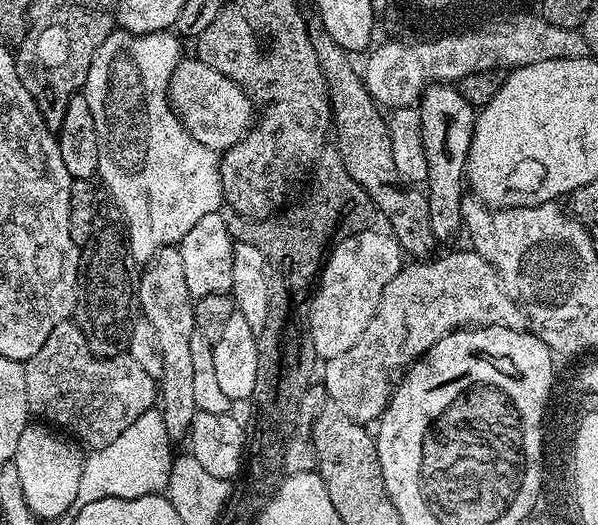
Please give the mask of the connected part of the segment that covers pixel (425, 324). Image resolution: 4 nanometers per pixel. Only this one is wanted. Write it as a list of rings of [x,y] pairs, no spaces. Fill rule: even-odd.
[[[466,249],[444,258],[432,257],[404,265],[397,276],[385,284],[377,312],[373,320],[369,320],[369,328],[365,328],[361,340],[357,340],[349,352],[326,359],[324,366],[327,367],[323,370],[326,397],[335,402],[349,420],[371,424],[382,418],[403,375],[446,334],[476,326],[525,328],[528,316],[499,281],[495,265],[475,249]]]

